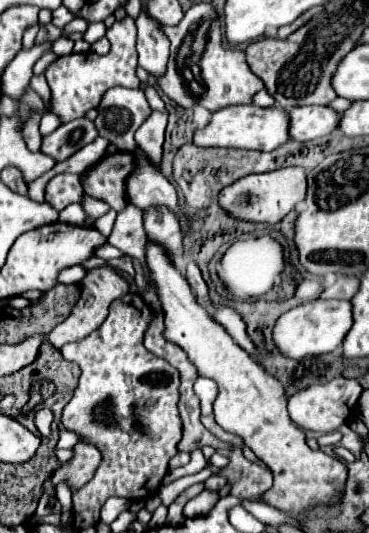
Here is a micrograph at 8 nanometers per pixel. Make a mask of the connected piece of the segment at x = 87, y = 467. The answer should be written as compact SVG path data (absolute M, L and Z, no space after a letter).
M77 443L73 449L75 449L73 461L53 473L53 485L67 479L73 489L79 489L93 477L93 471L97 469L101 461L101 453L93 445L87 445L87 443Z

